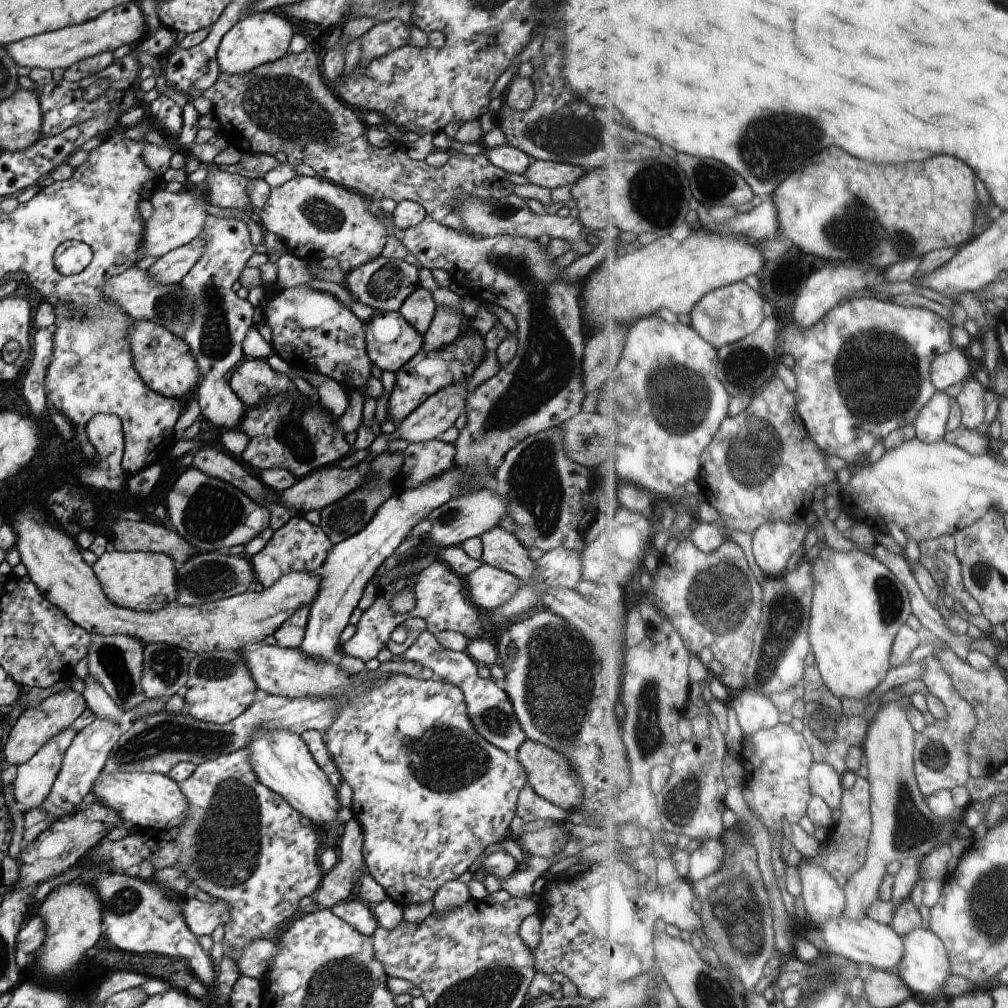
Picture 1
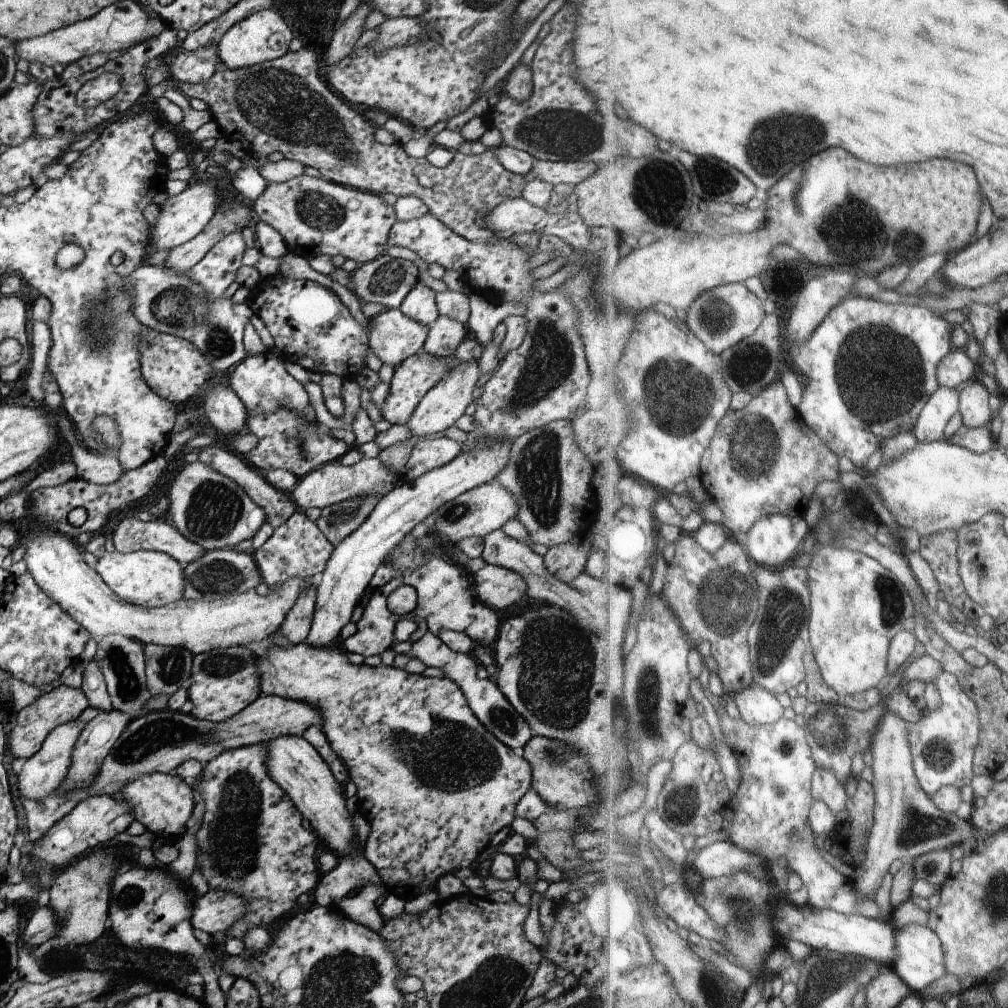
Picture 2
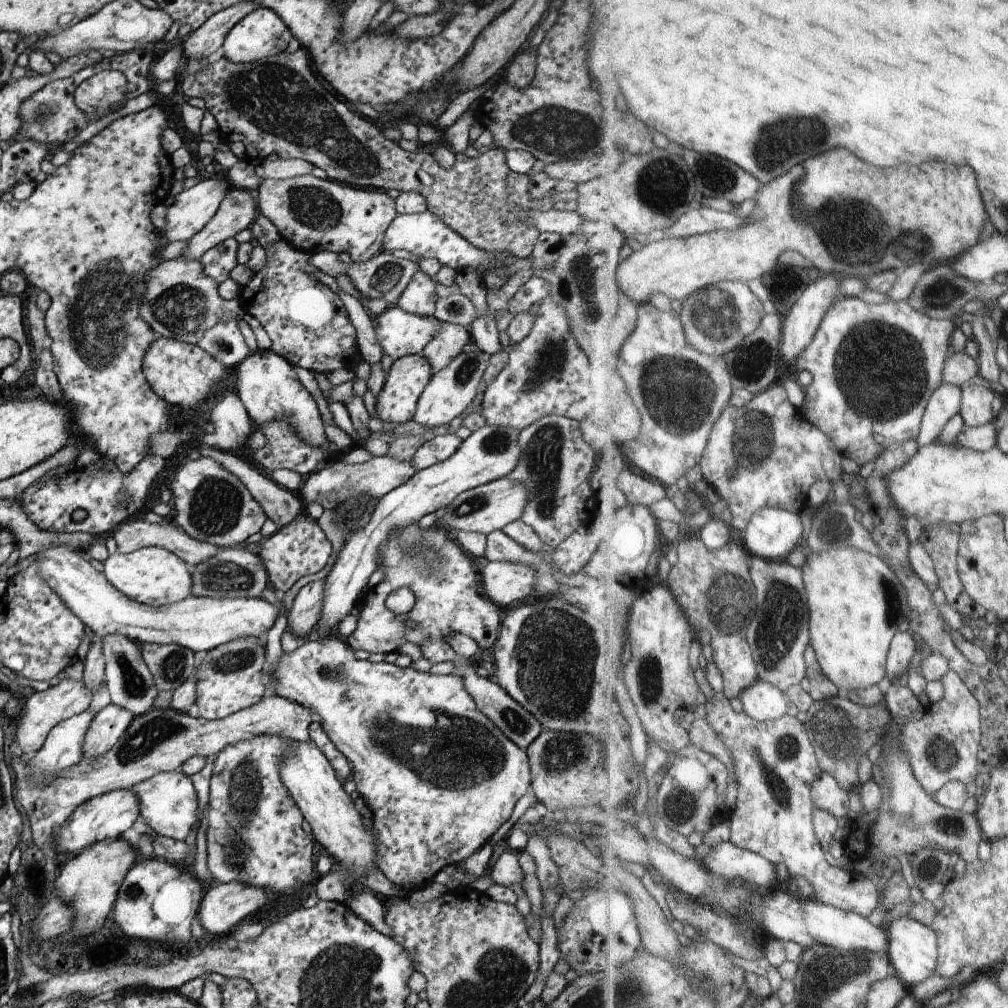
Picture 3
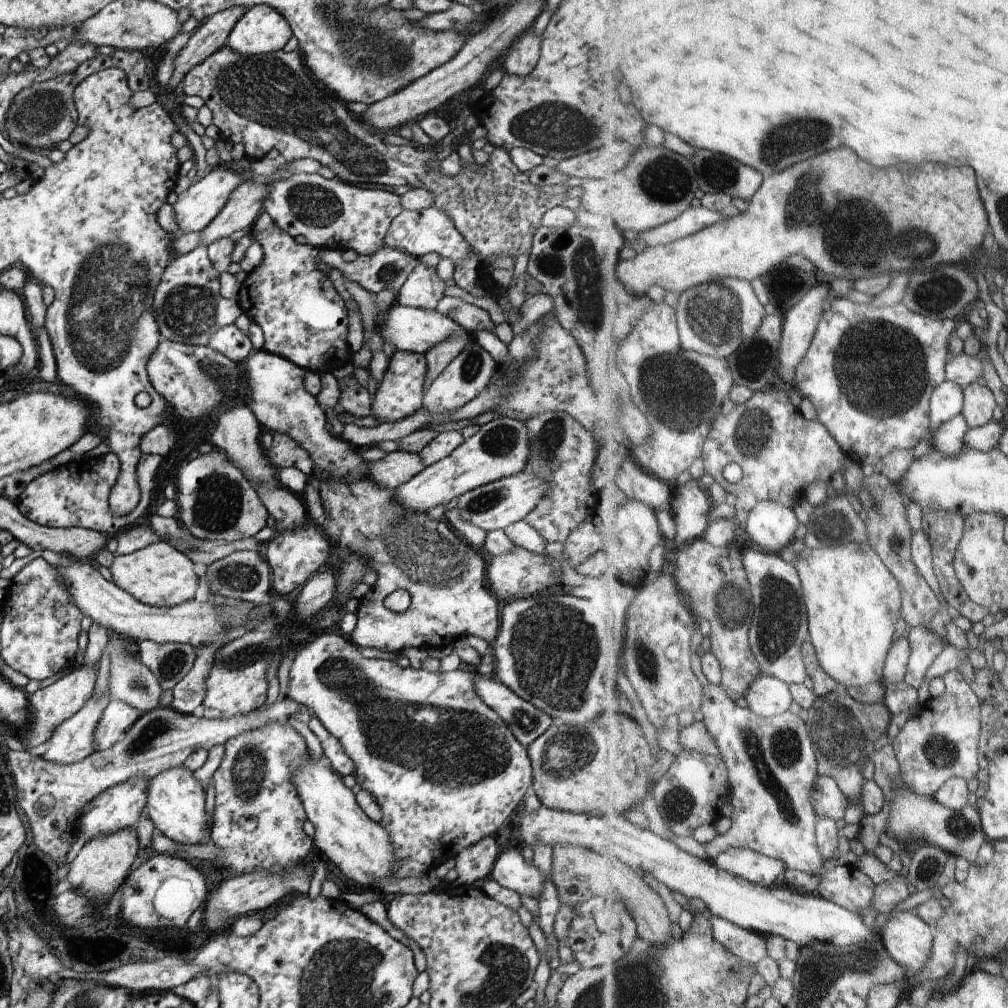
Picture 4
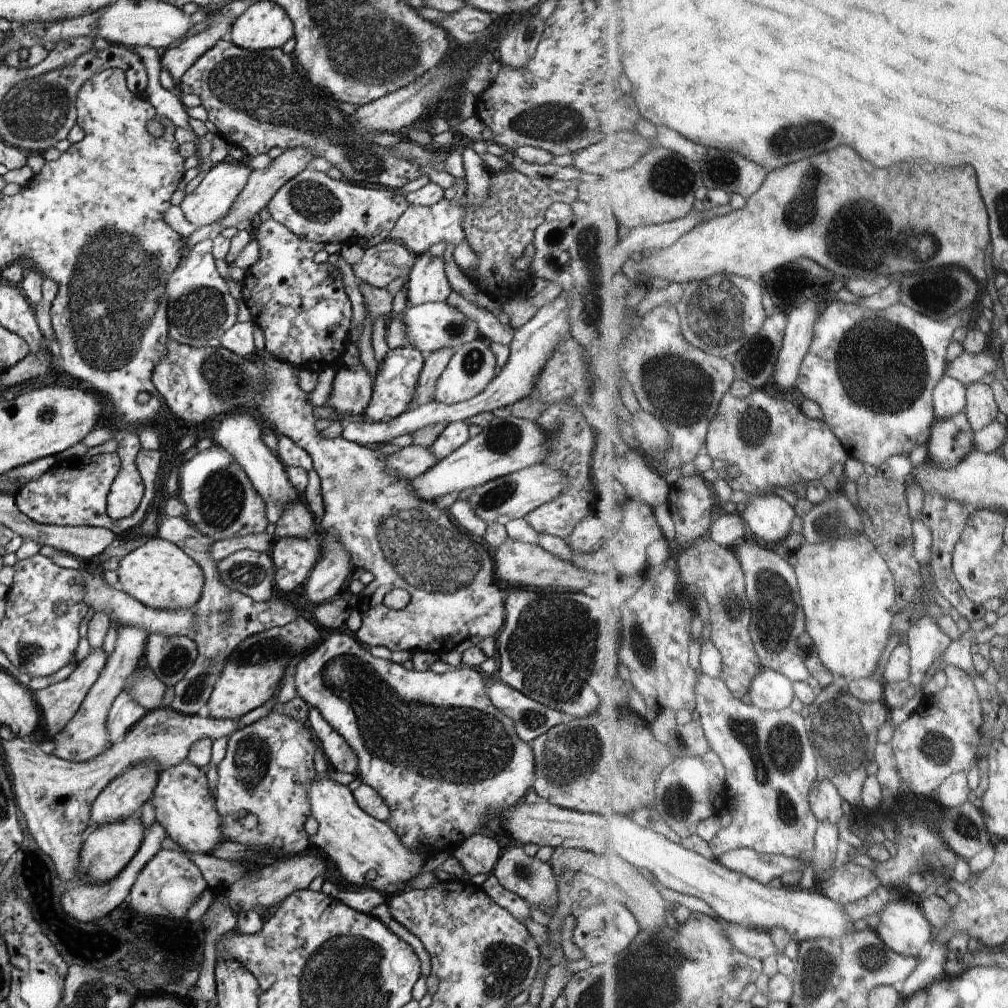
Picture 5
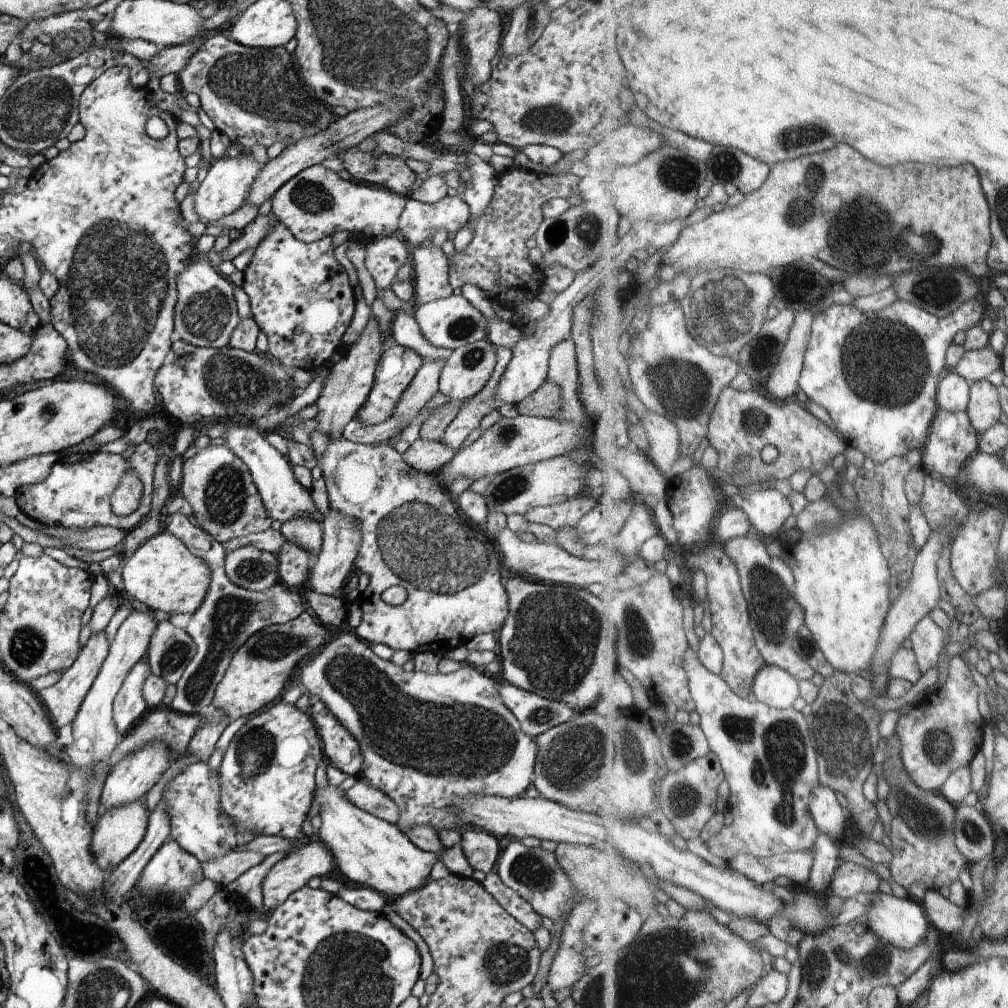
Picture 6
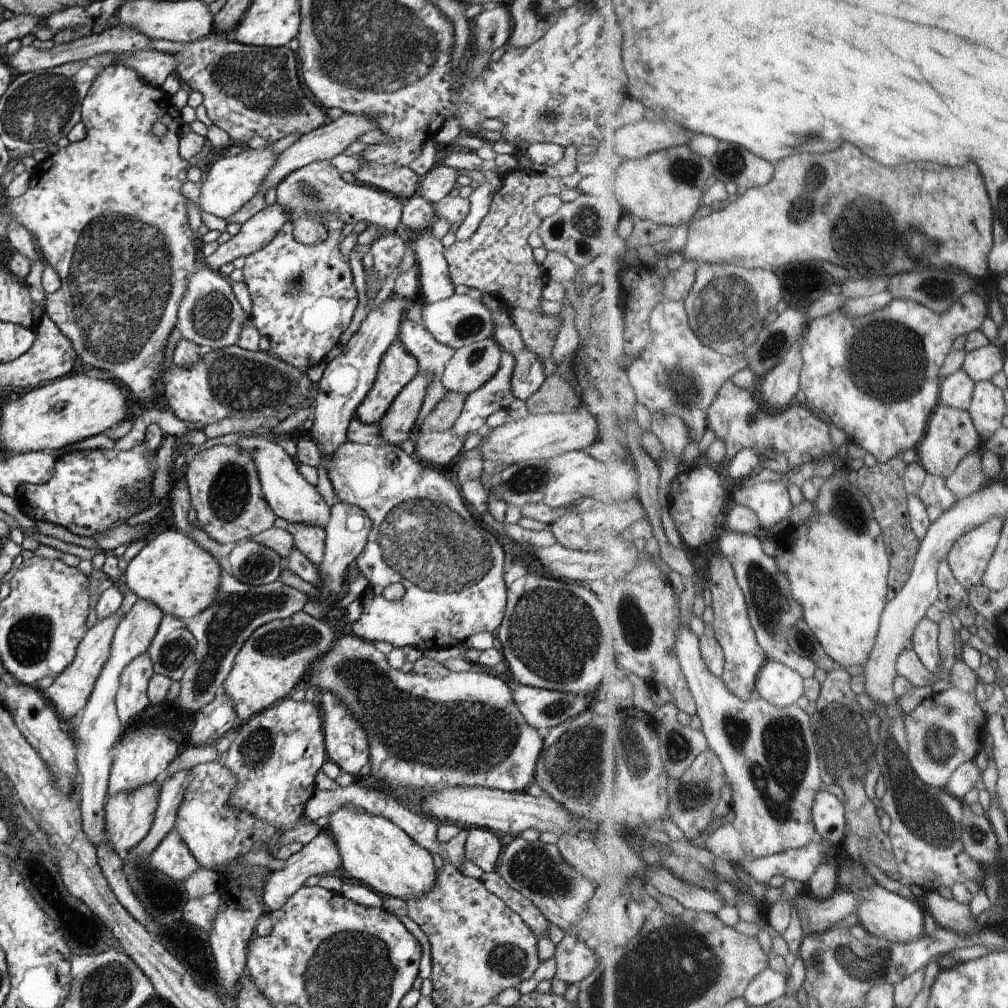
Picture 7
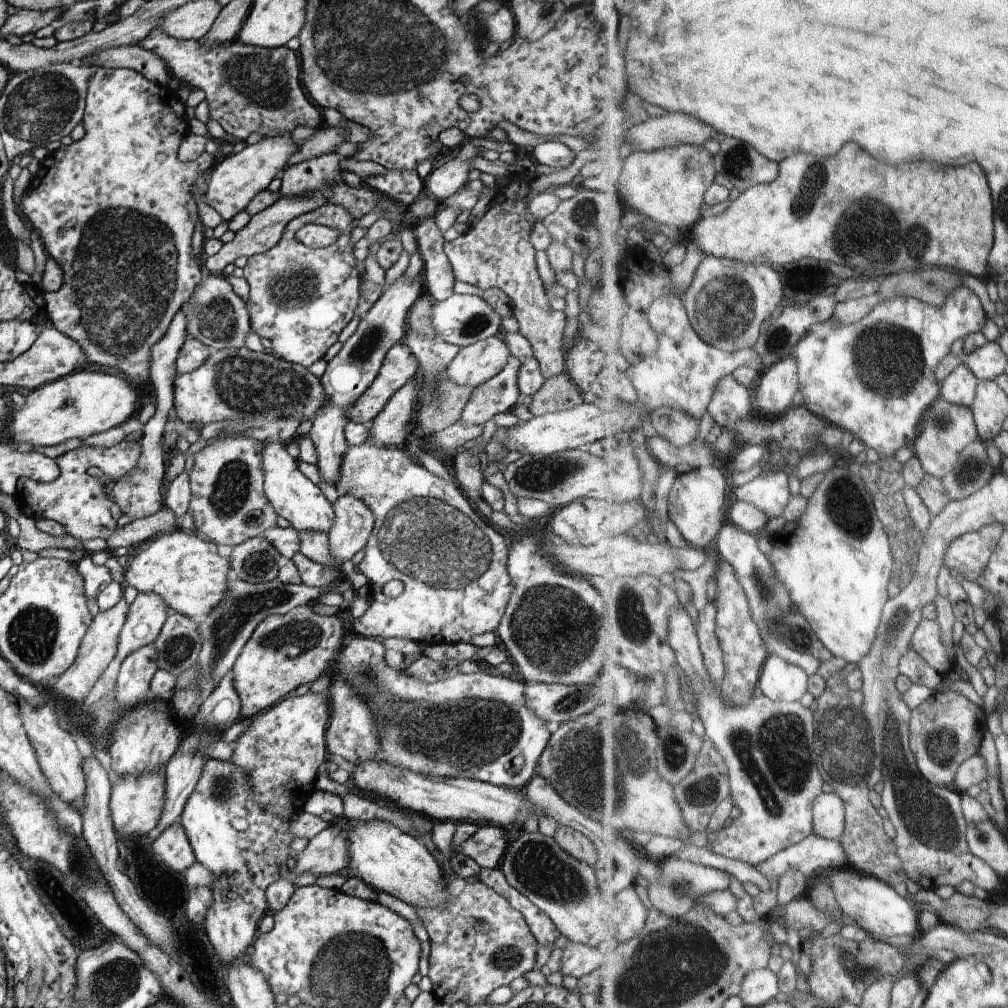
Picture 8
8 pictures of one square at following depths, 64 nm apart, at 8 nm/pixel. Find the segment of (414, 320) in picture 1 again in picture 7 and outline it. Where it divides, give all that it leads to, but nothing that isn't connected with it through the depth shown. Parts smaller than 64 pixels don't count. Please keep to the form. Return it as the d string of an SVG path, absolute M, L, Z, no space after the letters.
M424 230L411 243L420 268L417 297L424 303L434 303L453 296L455 285L450 278L441 239L436 238L432 230Z

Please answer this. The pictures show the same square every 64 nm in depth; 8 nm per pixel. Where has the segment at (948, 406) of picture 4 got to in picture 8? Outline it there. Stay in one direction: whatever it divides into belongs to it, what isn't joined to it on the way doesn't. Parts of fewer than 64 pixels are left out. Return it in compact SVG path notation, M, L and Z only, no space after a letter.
M966 362L962 363L945 380L943 384L943 397L956 404L974 406L976 402L979 386L982 379L977 372Z

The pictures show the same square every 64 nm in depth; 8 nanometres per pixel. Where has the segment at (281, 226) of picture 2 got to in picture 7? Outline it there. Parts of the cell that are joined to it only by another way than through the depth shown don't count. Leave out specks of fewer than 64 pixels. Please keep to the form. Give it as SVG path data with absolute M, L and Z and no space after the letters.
M320 160L320 162L312 162L312 164L308 164L308 166L304 166L302 168L298 168L298 170L294 170L294 172L290 172L286 178L282 178L282 182L278 184L276 188L276 204L280 204L282 206L282 210L284 212L288 212L290 216L288 216L288 222L292 222L292 228L293 230L293 238L297 241L300 242L301 244L306 244L306 245L312 245L312 244L317 244L320 242L324 242L327 238L327 229L325 224L323 223L323 220L326 219L328 216L329 222L330 222L330 216L334 216L334 218L338 218L338 220L342 220L346 226L355 226L358 222L368 222L368 226L376 225L379 226L380 228L385 228L386 233L394 233L396 230L396 227L398 224L401 222L401 215L402 215L402 210L403 206L405 205L405 202L400 200L400 198L396 198L396 196L393 196L390 194L390 192L384 192L384 190L379 190L378 188L373 188L372 186L369 185L363 185L363 184L358 184L357 182L355 184L347 184L342 180L341 174L330 164L329 160Z

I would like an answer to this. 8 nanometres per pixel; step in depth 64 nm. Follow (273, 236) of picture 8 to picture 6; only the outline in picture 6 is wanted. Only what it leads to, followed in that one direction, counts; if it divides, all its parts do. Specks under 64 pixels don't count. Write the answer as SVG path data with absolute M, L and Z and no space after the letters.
M271 212L268 214L259 214L254 218L250 224L242 229L242 236L238 240L232 240L230 246L222 252L220 260L233 261L239 254L242 254L244 250L250 250L258 246L260 240L264 240L268 234L270 234L270 228L276 224L278 220L274 218L274 214Z

